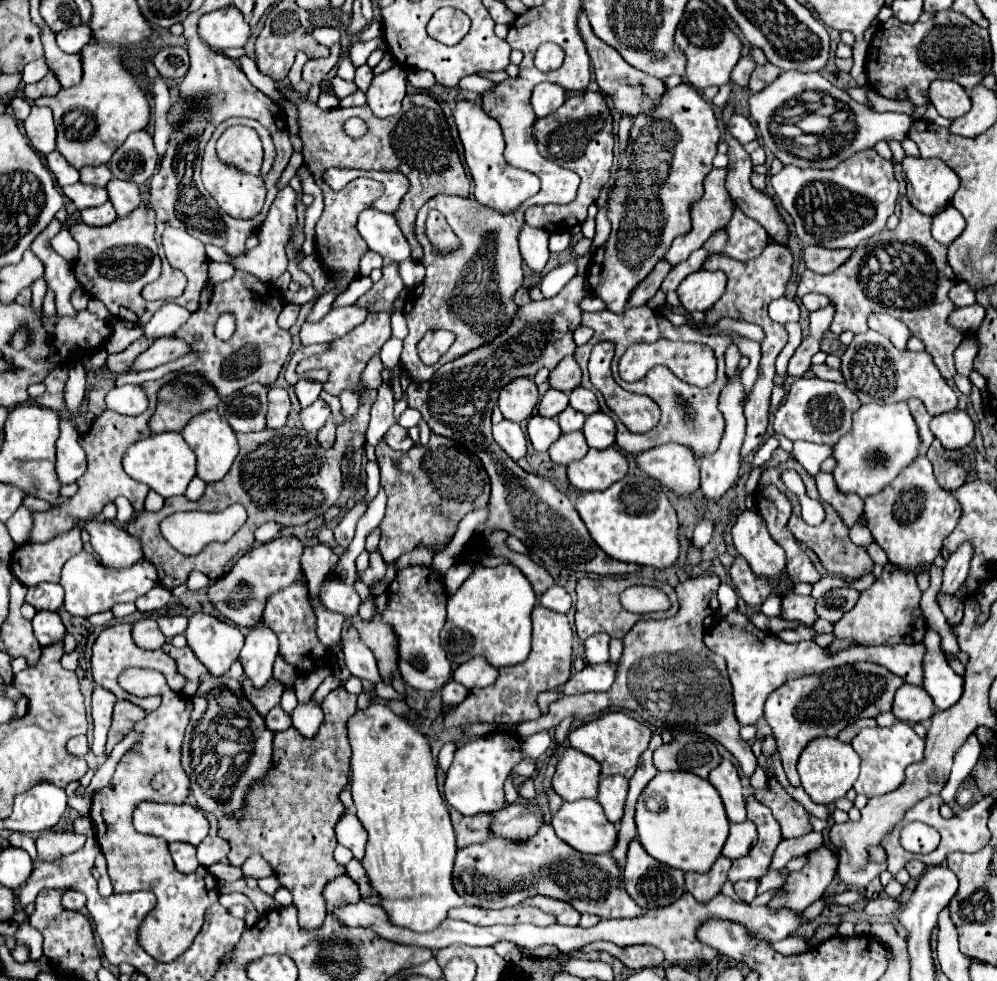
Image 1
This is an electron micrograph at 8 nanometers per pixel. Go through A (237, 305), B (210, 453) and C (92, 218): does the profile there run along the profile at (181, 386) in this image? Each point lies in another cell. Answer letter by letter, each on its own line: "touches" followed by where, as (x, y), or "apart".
A: touches (206, 379)
B: touches (197, 415)
C: apart

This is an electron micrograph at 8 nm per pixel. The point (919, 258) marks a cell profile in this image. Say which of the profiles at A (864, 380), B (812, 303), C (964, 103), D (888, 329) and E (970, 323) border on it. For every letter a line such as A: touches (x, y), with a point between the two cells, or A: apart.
A: touches (936, 367)
B: touches (818, 292)
C: apart
D: touches (892, 317)
E: touches (953, 325)

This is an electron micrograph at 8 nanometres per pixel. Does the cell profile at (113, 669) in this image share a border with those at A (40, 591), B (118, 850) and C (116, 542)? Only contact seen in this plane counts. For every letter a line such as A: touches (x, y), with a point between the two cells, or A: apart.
A: apart
B: touches (157, 707)
C: apart

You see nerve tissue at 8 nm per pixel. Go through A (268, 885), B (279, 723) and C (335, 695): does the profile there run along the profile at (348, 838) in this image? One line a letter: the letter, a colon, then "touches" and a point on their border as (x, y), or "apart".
A: apart
B: apart
C: touches (335, 826)

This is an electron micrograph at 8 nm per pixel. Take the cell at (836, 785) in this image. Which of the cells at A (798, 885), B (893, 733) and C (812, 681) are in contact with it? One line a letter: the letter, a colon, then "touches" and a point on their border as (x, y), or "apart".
A: apart
B: touches (859, 763)
C: touches (802, 752)

